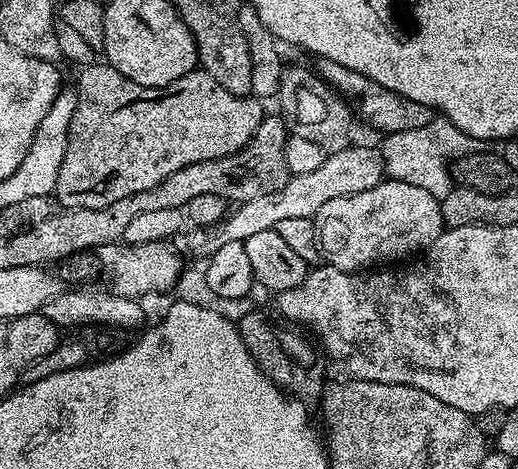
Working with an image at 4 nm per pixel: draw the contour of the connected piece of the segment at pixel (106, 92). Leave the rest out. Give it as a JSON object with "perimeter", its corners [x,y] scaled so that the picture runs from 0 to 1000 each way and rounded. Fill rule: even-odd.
{"perimeter":[[[203,132],[168,136],[153,154],[158,156],[151,162],[151,215],[135,262],[131,320],[102,407],[127,443],[216,439],[216,431],[232,431],[232,422],[293,405],[340,362],[371,354],[371,345],[402,345],[456,328],[490,294],[510,245],[508,215],[488,203],[440,200],[417,166],[388,149],[355,158],[355,166],[340,166],[340,175],[315,188],[270,183]]]}

